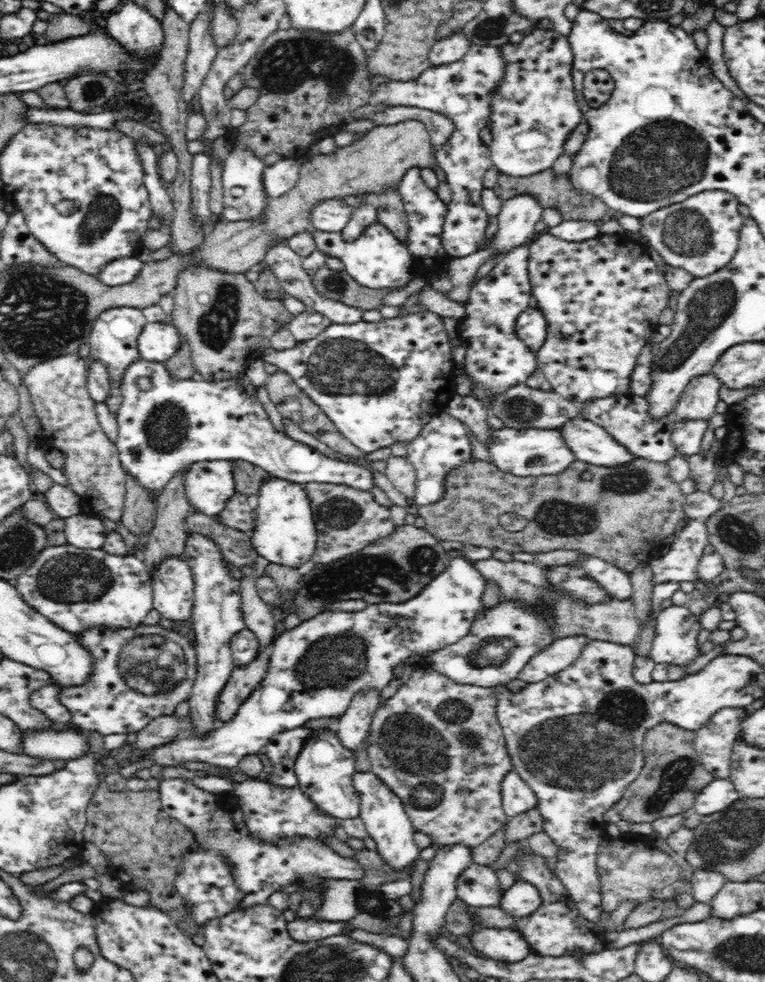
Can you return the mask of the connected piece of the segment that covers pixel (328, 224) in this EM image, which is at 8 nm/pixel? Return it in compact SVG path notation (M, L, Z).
M324 199L310 212L309 228L324 233L341 232L350 218L352 218L352 207L342 199Z

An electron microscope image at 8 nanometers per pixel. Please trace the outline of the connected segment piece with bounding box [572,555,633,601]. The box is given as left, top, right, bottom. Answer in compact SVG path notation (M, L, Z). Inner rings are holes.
M584 555L581 561L574 561L572 565L581 568L592 581L600 583L600 587L608 591L608 597L620 601L632 599L633 587L628 572L597 555Z

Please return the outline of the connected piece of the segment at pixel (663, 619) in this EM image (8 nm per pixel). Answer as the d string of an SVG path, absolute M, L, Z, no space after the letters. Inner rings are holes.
M672 605L660 611L655 618L655 637L650 659L678 667L691 665L700 657L699 620L688 608Z

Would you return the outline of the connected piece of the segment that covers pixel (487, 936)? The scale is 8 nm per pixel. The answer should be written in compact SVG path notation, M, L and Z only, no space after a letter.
M476 928L470 940L477 952L486 959L514 963L524 960L533 952L518 930Z

